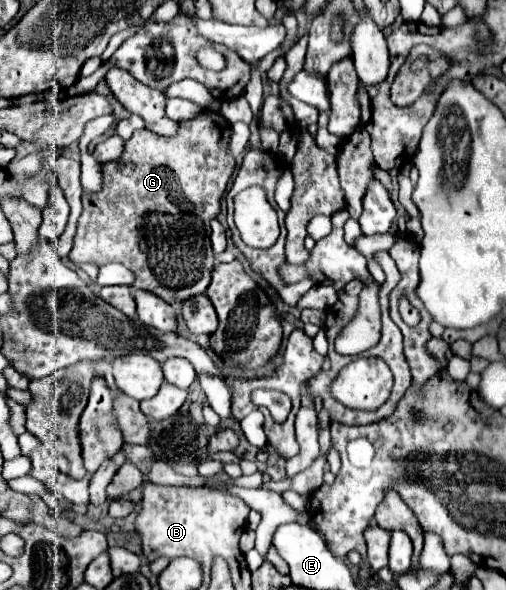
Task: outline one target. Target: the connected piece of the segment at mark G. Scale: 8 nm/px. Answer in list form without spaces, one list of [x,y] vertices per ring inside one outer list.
[[[204,110],[202,114],[198,114],[198,118],[192,118],[190,122],[182,122],[180,130],[178,130],[178,136],[174,136],[174,138],[158,136],[158,134],[154,134],[150,130],[136,130],[132,134],[132,138],[126,142],[122,156],[118,160],[102,164],[102,188],[98,192],[84,192],[82,194],[84,212],[82,212],[82,216],[78,220],[78,234],[74,238],[74,248],[68,254],[70,262],[76,264],[76,266],[86,264],[86,262],[96,264],[96,266],[102,266],[102,264],[108,264],[108,262],[120,262],[134,274],[134,278],[136,278],[134,284],[132,284],[134,288],[152,292],[152,294],[160,296],[162,300],[166,300],[168,304],[176,304],[176,302],[182,302],[186,298],[192,298],[194,294],[204,292],[206,286],[210,284],[210,272],[214,268],[214,254],[212,254],[212,246],[210,246],[210,220],[214,220],[220,214],[222,194],[226,190],[228,178],[232,176],[232,172],[236,168],[234,158],[226,158],[226,142],[228,140],[230,140],[230,124],[228,124],[228,120],[222,118],[222,114],[210,112],[210,110]]]

